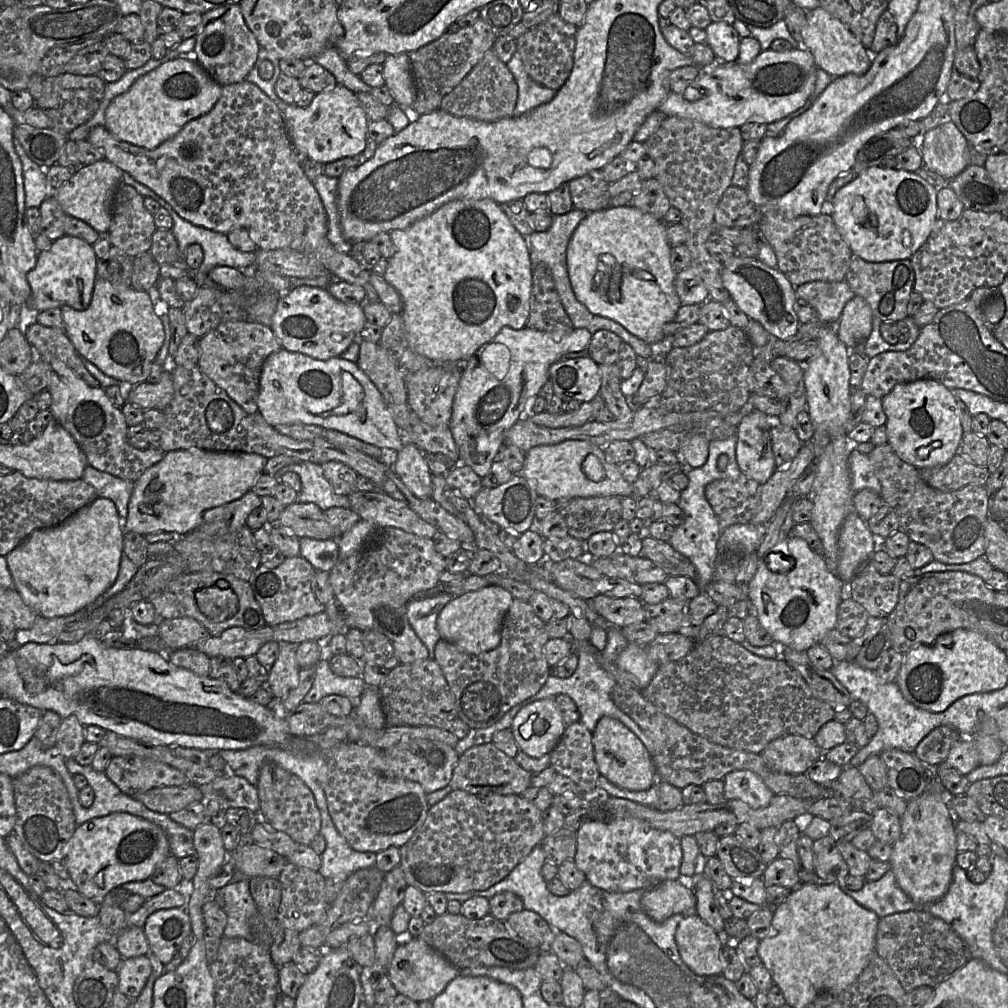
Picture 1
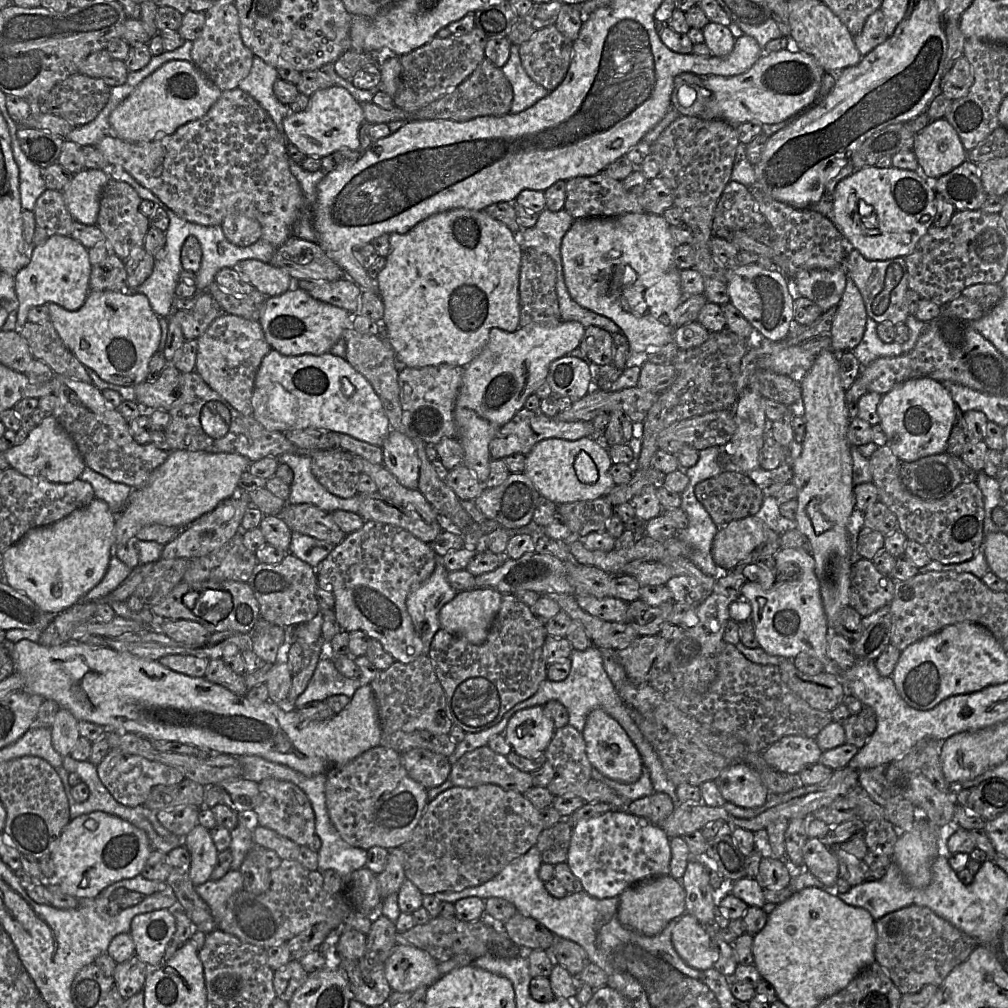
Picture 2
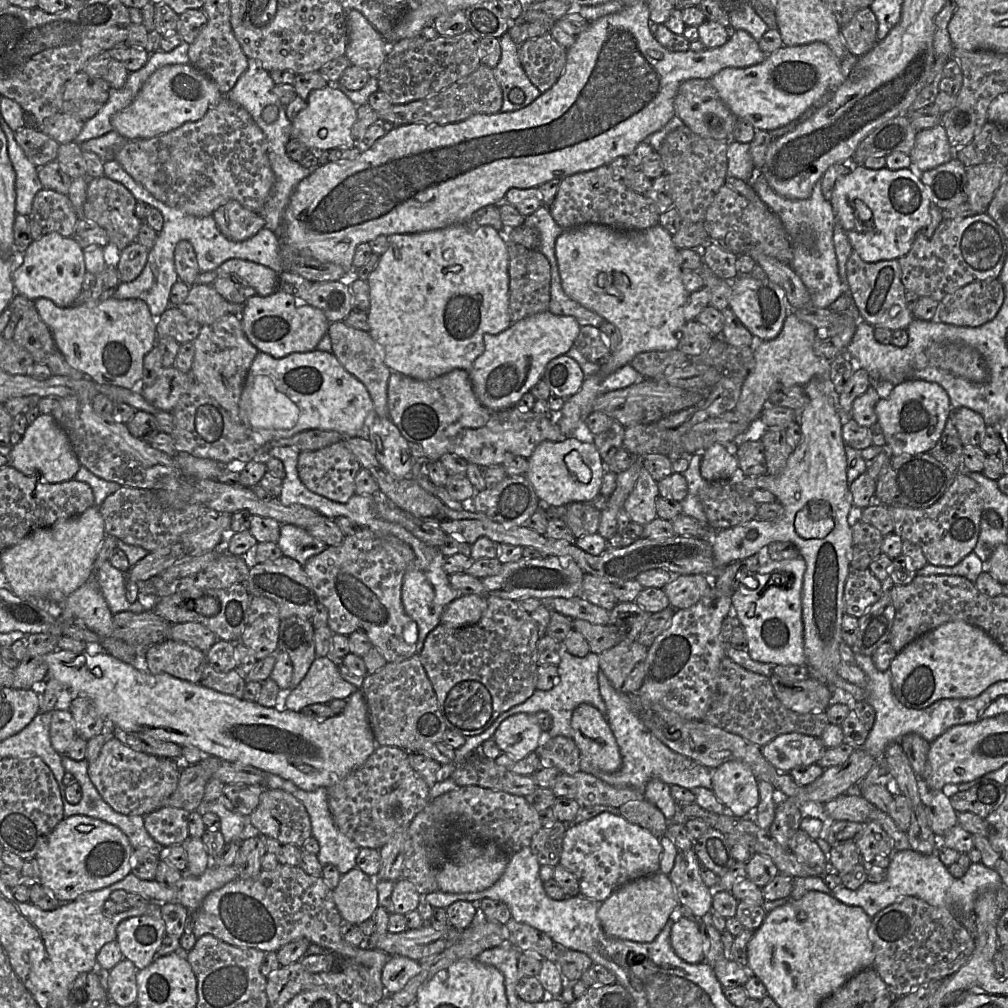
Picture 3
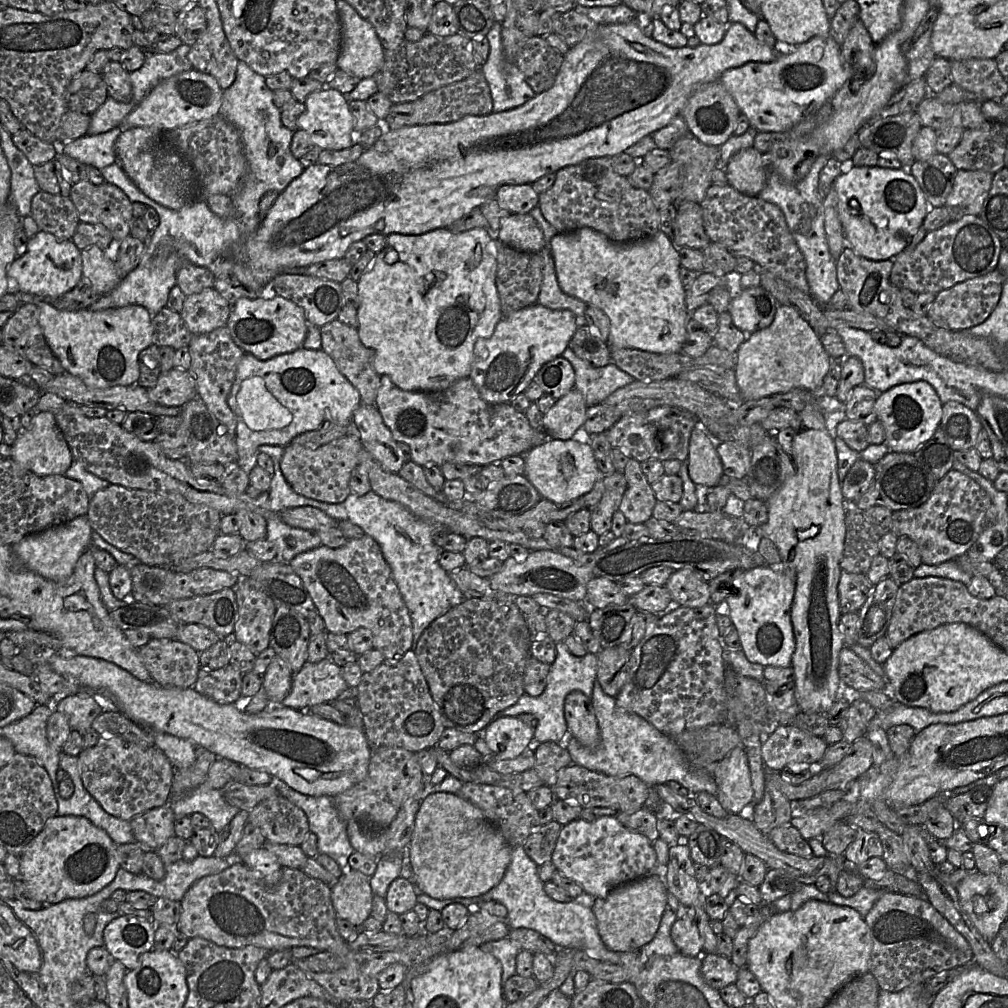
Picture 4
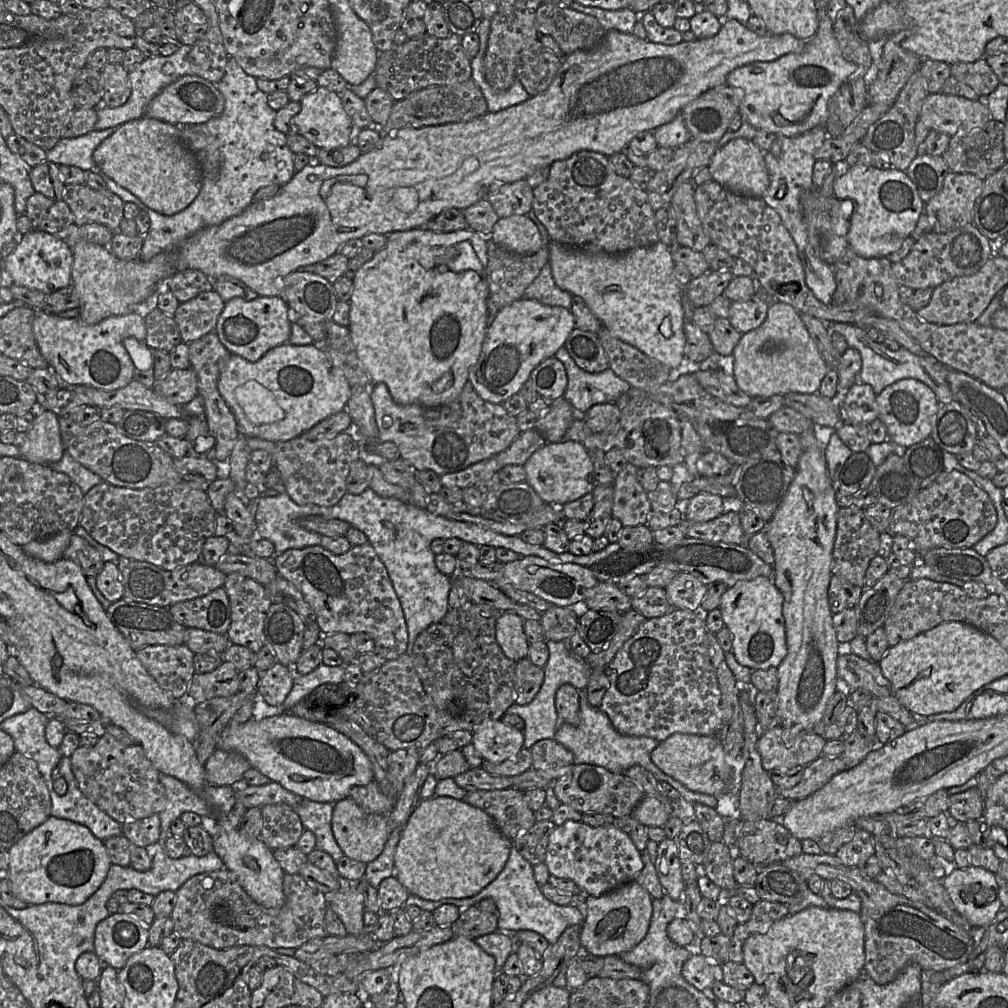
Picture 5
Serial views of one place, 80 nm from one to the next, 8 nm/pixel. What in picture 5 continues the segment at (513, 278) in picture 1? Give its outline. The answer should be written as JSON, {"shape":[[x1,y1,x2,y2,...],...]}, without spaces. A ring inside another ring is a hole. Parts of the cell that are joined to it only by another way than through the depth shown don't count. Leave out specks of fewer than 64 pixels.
{"shape":[[415,228,387,235,386,245,380,250,375,251,372,259,356,272,352,279,353,287,349,300,350,323,348,328,351,339,357,356,368,373,371,383,385,383,396,403,401,405,419,404,425,407,439,407,451,403,462,392,465,383,469,379,471,368,479,359,488,327,487,300,489,288,485,279,487,261,487,241,484,236,473,230,463,229,452,232,434,232,428,229]]}

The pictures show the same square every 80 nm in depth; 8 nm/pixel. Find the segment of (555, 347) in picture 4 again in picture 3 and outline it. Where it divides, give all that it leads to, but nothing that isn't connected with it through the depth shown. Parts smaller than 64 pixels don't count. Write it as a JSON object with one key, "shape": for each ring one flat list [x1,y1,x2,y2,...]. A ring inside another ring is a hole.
{"shape":[[541,312,513,323,503,332,484,335,484,352,476,358,469,376,480,403,491,410,515,407,521,397,537,384,547,364,566,355,580,331,573,316]]}

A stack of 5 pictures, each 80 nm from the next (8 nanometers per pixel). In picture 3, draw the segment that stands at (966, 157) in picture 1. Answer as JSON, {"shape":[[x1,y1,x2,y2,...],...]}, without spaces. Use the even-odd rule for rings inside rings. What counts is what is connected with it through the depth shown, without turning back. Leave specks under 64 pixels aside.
{"shape":[[942,124,933,128,923,129,917,132,915,145,910,153,910,157,915,166,921,171,934,169,955,158,955,149,950,145,947,133]]}

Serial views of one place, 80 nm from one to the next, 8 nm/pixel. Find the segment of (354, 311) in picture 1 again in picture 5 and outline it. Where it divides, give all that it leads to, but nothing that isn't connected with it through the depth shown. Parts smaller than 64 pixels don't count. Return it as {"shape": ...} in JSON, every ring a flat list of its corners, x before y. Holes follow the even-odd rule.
{"shape":[[258,296,250,301,235,297,225,302,214,332,232,354,241,356,250,362,256,362,268,350,289,343,291,325,289,306,280,297]]}

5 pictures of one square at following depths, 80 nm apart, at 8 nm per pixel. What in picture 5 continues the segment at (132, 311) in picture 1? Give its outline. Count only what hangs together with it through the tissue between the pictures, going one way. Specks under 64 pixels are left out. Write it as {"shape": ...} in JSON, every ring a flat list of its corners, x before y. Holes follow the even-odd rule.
{"shape":[[35,310,32,329,42,356,46,359,49,368,61,381,71,385,85,385,105,391,122,388,133,380,135,365,123,344,124,339,131,337,141,344,146,338,144,318,134,311,121,316,109,316,96,324,86,324,79,317,63,318,42,310]]}

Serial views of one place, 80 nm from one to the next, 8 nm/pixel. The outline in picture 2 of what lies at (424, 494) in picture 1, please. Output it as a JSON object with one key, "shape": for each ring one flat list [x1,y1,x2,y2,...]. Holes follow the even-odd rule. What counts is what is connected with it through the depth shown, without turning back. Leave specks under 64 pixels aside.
{"shape":[[391,429,382,446,383,465,404,487,418,488,420,460,413,441]]}

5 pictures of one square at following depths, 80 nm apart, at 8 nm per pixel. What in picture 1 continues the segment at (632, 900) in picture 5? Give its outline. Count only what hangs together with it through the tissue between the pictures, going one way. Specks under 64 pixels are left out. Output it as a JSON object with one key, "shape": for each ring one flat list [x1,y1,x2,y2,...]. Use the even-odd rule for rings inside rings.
{"shape":[[666,880,644,890,641,906,652,920,663,922,674,914,693,913,696,897,693,890,679,880]]}

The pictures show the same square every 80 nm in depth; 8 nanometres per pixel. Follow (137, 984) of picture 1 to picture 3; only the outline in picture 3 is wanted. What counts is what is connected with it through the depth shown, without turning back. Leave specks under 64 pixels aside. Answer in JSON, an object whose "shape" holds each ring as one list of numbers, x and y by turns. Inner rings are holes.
{"shape":[[123,959,110,970,109,998,120,1007,136,1004,138,969,129,960]]}

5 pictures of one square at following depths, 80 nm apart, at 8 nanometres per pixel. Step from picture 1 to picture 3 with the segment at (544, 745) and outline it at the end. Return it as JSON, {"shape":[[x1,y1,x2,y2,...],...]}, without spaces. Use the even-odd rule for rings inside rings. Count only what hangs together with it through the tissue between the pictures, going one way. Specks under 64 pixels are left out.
{"shape":[[517,713,505,719,492,738,503,754,521,760,543,744,547,733,532,714]]}

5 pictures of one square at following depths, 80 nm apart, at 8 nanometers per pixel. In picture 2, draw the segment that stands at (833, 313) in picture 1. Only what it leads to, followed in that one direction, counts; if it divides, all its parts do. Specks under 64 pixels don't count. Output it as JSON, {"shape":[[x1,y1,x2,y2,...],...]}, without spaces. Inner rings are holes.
{"shape":[[845,267,801,270,792,280,792,286,796,295,811,300,826,312,840,303,846,280]]}

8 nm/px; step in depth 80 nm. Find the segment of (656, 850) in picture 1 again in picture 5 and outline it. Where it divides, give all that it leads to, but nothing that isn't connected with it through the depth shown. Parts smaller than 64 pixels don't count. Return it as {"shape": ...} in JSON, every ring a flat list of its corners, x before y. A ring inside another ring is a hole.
{"shape":[[574,820,555,827,549,837,544,864,551,875,573,880,585,896,595,897,635,881,644,866,641,851,613,824,590,826]]}

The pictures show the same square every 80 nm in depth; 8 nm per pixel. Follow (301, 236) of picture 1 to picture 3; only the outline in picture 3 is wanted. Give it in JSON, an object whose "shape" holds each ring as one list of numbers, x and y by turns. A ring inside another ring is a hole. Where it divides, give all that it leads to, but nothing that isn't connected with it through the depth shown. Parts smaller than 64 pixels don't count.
{"shape":[[223,96,220,102,198,121,187,122,170,132,150,139,125,141,115,153,114,159,156,199,196,217,211,216,217,208,231,200,238,201,248,210,259,213,269,198,275,182,262,130,242,106,226,96]]}

